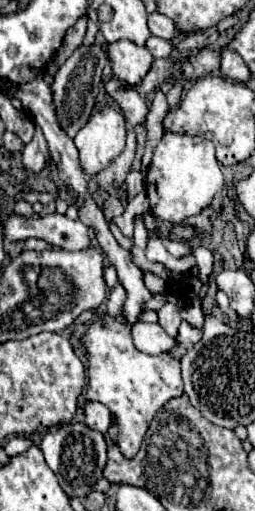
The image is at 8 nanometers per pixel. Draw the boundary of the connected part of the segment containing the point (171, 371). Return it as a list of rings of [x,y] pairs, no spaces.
[[[107,315],[97,319],[85,333],[83,343],[89,353],[89,369],[87,369],[87,401],[103,403],[113,415],[117,415],[117,423],[109,427],[107,437],[121,447],[125,457],[133,457],[143,441],[153,415],[177,395],[183,395],[183,381],[179,361],[169,353],[145,355],[137,351],[131,339],[131,329],[123,323],[115,323]]]

